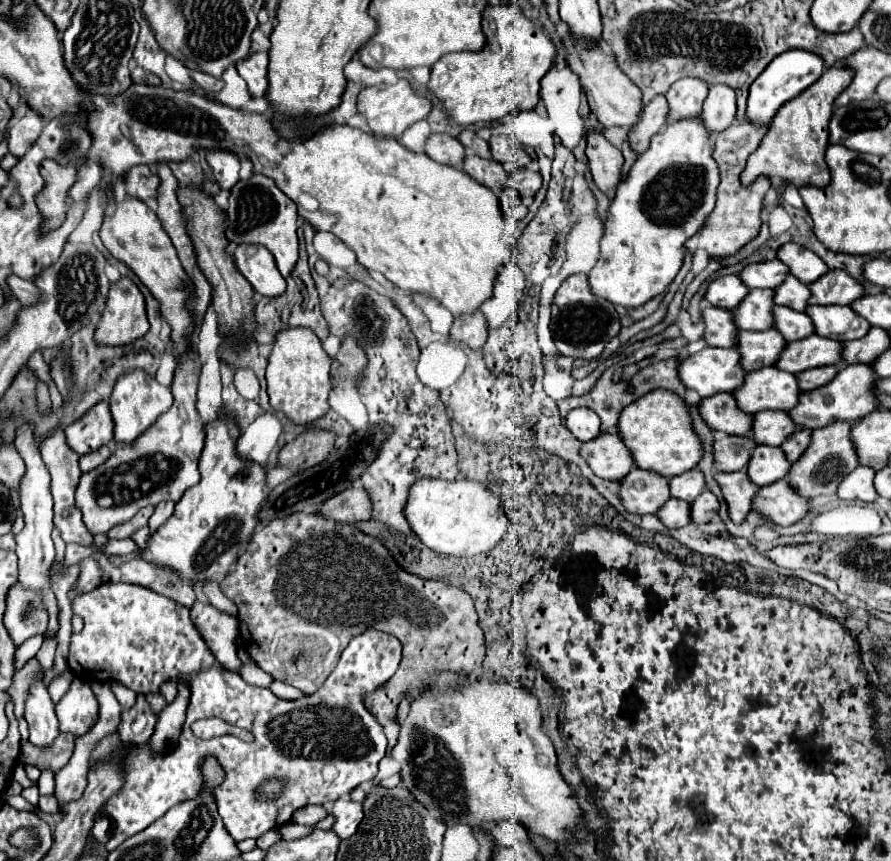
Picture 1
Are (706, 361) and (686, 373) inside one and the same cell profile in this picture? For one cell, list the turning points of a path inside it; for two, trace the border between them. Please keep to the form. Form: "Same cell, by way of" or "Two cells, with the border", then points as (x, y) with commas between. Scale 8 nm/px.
Same cell, by way of (696, 369)

